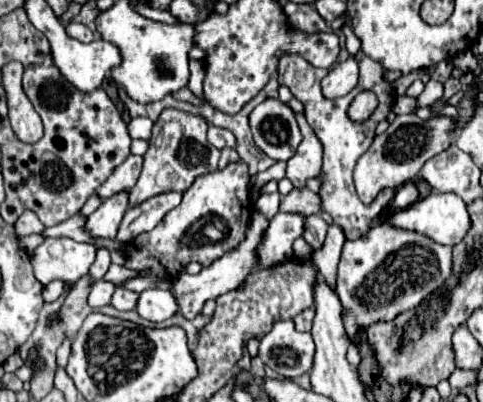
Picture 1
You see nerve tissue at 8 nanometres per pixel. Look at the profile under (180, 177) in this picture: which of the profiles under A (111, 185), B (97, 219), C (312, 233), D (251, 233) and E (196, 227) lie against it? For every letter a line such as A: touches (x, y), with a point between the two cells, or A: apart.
A: touches (139, 174)
B: touches (128, 198)
C: apart
D: apart
E: touches (198, 176)

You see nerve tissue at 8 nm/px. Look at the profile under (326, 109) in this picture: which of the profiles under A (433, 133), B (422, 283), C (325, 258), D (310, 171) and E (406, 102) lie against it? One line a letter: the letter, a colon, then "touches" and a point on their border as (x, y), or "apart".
A: touches (354, 183)
B: touches (360, 237)
C: touches (341, 229)
D: touches (318, 138)
E: touches (392, 101)

